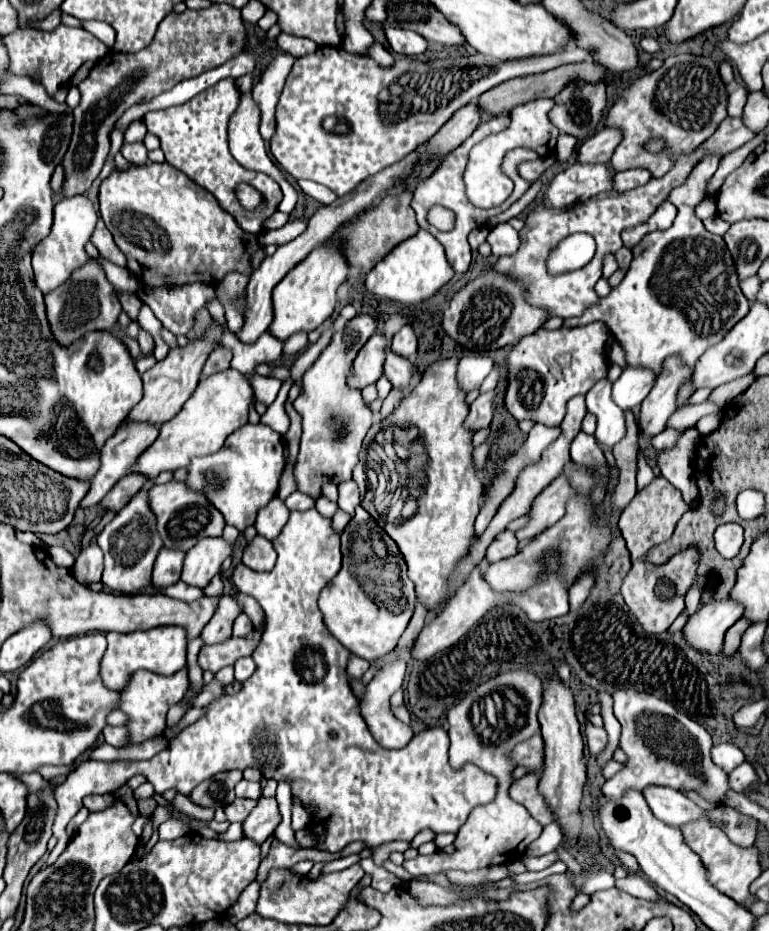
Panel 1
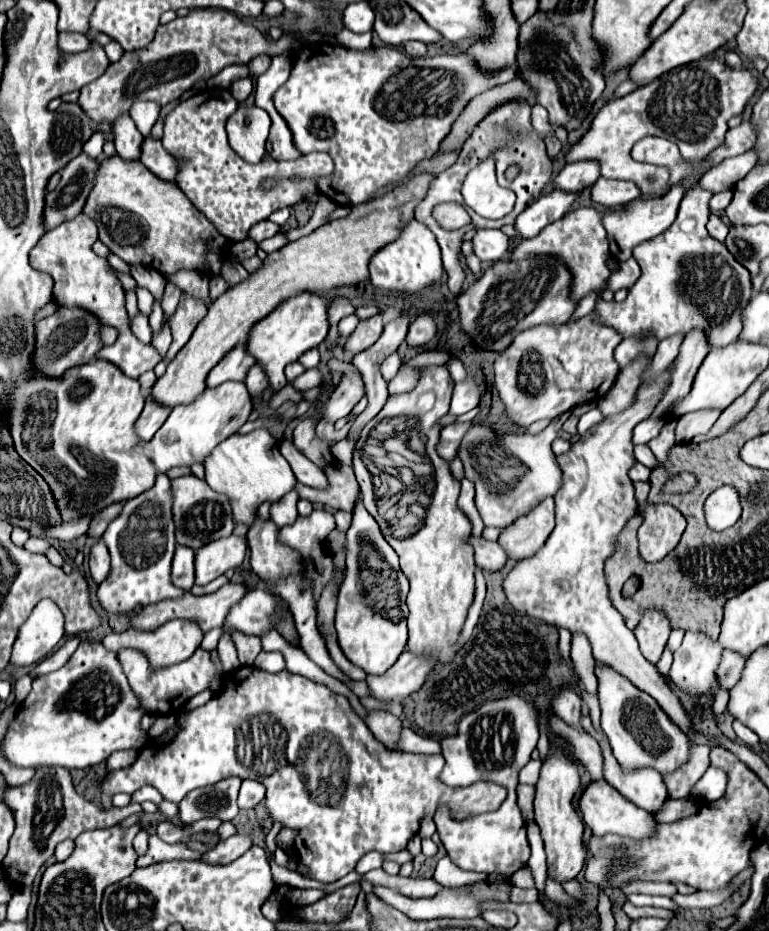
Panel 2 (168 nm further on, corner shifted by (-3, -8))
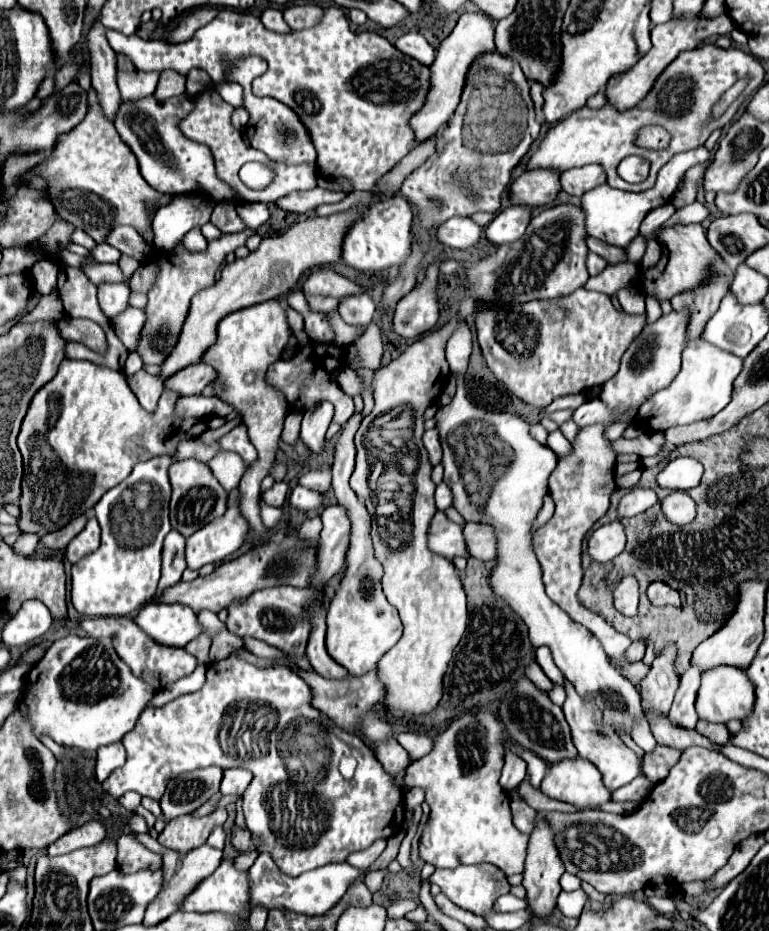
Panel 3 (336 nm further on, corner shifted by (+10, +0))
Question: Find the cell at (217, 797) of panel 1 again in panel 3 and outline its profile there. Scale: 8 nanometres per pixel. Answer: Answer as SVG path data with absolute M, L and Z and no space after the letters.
M207 766L171 778L167 782L163 798L159 800L165 820L191 814L199 806L203 806L215 792L219 792L221 776L223 776L221 768Z

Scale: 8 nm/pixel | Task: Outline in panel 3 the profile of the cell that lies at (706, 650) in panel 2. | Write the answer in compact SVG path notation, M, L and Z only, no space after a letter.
M669 646L665 652L661 652L649 670L649 674L641 682L641 706L645 712L651 712L655 716L667 716L673 696L679 688L679 678L675 674L673 666L675 648Z

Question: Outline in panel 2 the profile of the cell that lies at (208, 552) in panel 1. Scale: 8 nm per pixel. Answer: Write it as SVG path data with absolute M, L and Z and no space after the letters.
M228 536L202 546L196 552L196 582L204 586L230 568L238 568L246 556L246 538Z

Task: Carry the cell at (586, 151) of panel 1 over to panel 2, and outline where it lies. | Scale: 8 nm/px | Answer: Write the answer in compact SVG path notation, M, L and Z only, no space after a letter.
M580 160L564 166L564 170L554 178L554 188L562 188L566 192L580 192L586 186L592 186L598 178L600 178L598 160Z

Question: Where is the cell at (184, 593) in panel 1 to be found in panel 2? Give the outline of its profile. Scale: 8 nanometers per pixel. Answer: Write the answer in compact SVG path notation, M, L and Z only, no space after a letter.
M158 474L156 484L140 496L126 500L122 514L110 522L100 538L110 556L112 568L106 580L98 586L98 598L104 610L114 614L132 614L146 604L154 604L166 598L182 598L186 590L172 586L170 562L174 556L174 522L172 522L172 500L170 480Z

